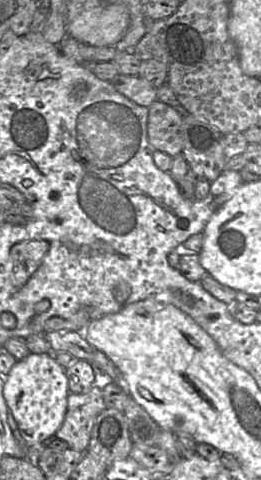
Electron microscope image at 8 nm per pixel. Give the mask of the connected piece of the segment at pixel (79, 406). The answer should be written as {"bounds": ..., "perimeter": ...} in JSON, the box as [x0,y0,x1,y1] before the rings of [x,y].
{"bounds":[55,386,106,453],"perimeter":[[[100,386],[85,394],[68,395],[64,421],[55,437],[65,441],[69,449],[85,453],[98,415],[106,409]]]}

